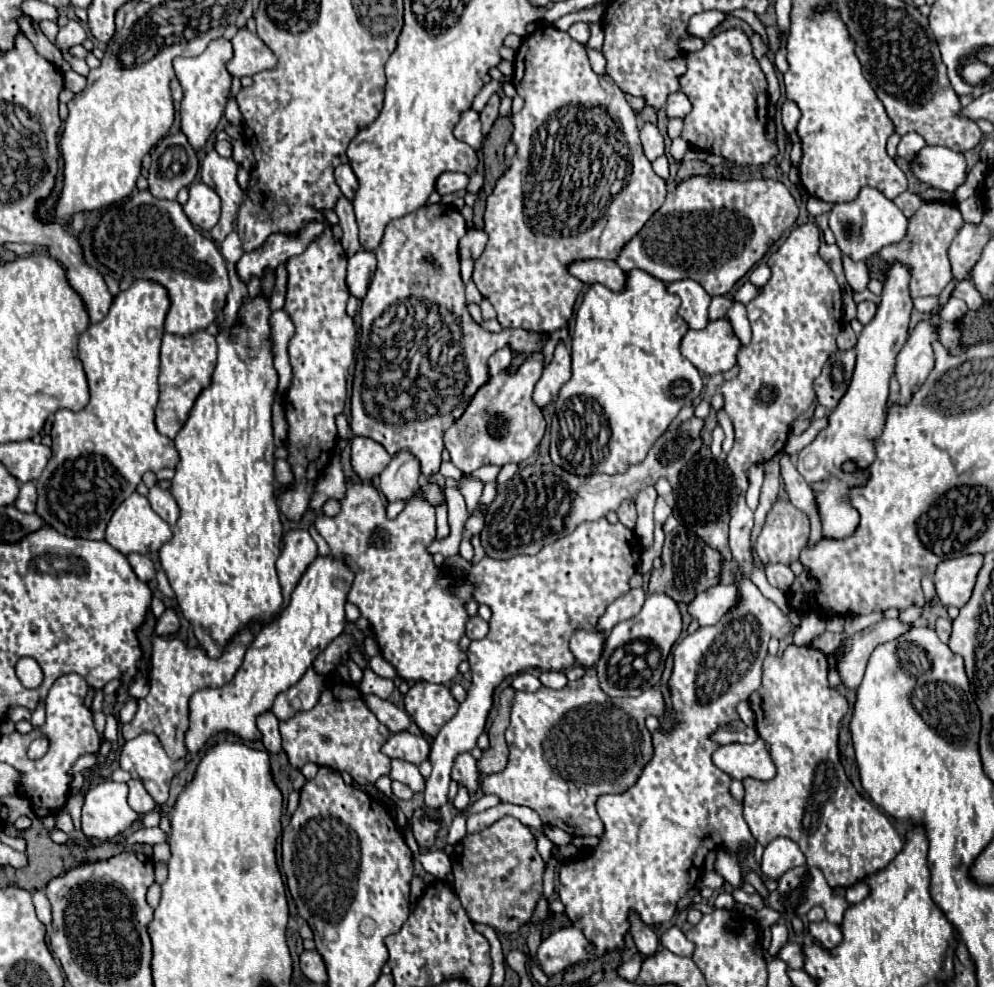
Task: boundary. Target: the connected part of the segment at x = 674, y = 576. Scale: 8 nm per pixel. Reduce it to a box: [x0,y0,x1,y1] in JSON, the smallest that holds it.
[649,525,723,603]

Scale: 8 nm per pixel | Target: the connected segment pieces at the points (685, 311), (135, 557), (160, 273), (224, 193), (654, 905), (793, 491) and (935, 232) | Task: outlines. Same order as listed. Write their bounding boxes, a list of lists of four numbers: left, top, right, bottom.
[[669,279,711,329],[127,553,155,583],[93,191,231,337],[201,141,243,243],[559,569,793,957],[780,454,821,547],[879,201,963,299]]

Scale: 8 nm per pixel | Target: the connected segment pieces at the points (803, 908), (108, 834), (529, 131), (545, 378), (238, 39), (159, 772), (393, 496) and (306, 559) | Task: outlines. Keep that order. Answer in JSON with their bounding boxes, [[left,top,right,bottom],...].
[[765,865,849,925],[81,779,137,841],[473,25,667,333],[533,341,571,409],[227,27,275,77],[121,733,181,805],[379,449,419,501],[277,529,317,605]]

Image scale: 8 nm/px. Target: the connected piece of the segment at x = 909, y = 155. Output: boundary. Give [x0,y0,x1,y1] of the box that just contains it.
[897,133,925,163]

